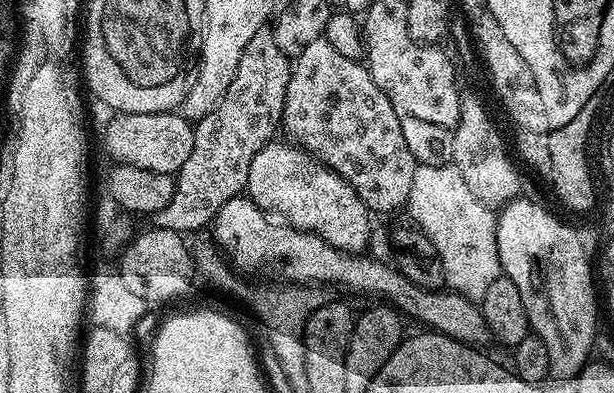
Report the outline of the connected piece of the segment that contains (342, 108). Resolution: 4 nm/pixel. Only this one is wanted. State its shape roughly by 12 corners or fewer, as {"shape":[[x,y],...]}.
{"shape":[[295,54],[282,129],[373,214],[418,162],[367,64]]}

